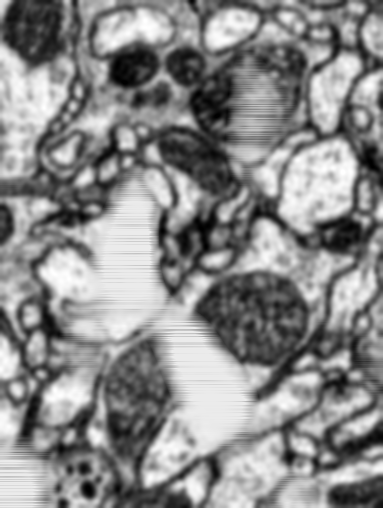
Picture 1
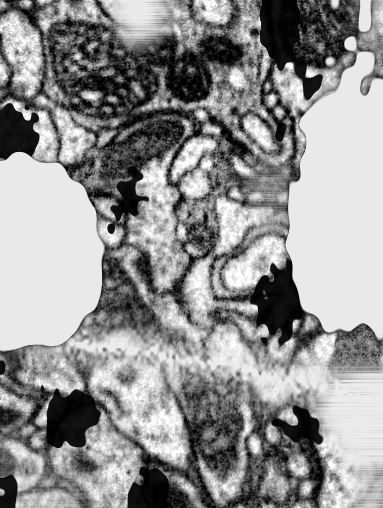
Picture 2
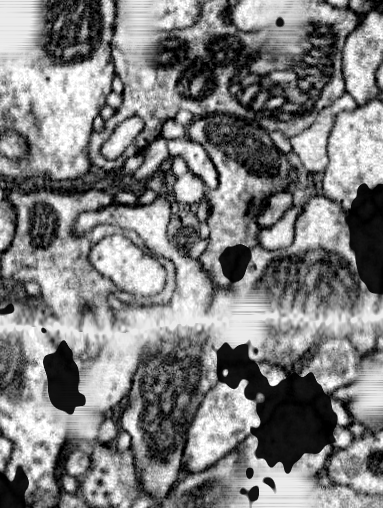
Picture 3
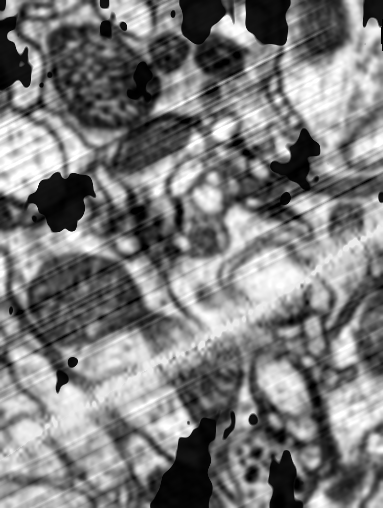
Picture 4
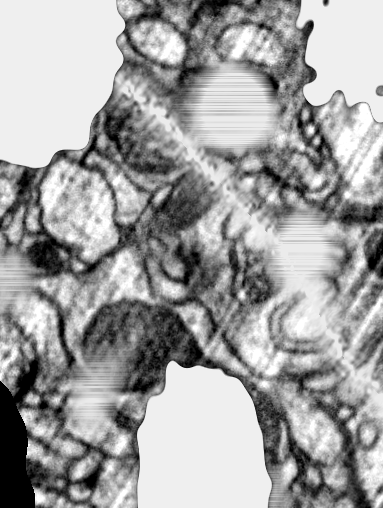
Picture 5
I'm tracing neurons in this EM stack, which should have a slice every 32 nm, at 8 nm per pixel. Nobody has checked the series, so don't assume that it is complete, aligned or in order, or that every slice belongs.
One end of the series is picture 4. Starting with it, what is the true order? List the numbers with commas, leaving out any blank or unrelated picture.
4, 1, 5, 3, 2

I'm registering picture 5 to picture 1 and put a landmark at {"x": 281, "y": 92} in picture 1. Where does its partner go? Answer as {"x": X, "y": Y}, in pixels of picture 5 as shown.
{"x": 124, "y": 117}

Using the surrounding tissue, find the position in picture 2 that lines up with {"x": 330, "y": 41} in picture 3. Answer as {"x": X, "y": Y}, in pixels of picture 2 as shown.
{"x": 55, "y": 38}

